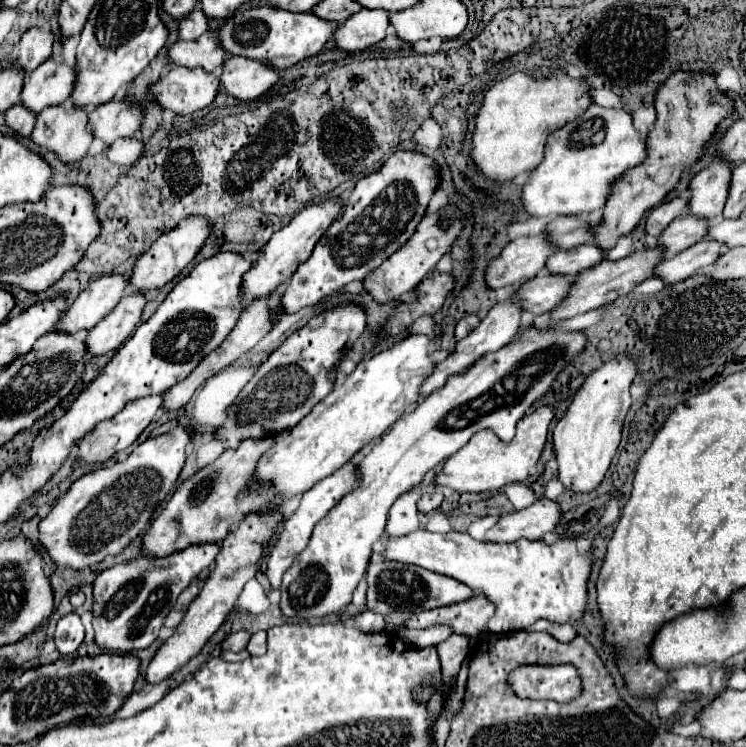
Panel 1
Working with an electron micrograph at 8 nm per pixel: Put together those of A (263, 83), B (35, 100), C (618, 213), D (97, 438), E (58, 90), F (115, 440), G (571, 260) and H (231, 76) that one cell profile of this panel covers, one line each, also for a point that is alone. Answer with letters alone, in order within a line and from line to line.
A H
B E
C
D F
G

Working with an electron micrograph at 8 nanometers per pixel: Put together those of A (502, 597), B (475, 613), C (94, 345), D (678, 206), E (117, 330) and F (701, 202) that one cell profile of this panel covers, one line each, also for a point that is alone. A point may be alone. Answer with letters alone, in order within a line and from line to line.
A
B
C E
D
F

